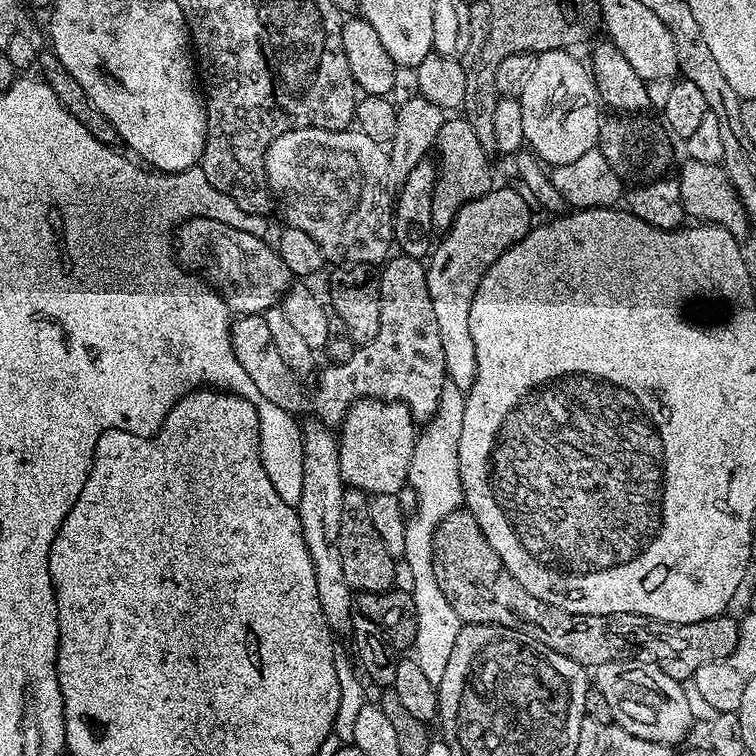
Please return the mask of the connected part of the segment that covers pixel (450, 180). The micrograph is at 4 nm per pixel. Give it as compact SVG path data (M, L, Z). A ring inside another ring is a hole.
M462 118L445 119L440 139L438 141L438 152L440 148L440 160L438 159L438 179L434 186L434 198L430 210L430 222L437 233L443 234L458 218L458 210L466 206L472 200L482 198L487 192L493 191L492 164L490 154L478 142L478 138L471 128L470 122Z

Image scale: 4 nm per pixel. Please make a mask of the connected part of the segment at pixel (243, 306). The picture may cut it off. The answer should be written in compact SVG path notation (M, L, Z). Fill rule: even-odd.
M195 216L175 229L174 255L181 268L199 274L220 293L229 313L258 316L268 308L277 307L294 284L291 270L268 242L263 236L238 230L220 220Z

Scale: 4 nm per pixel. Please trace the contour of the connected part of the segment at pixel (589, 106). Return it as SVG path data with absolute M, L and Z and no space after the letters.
M559 48L541 52L532 61L532 73L526 78L526 86L518 97L522 106L522 130L527 147L537 159L548 166L578 162L586 150L600 143L600 121L602 105L596 95L596 85L592 83L592 73L571 51Z

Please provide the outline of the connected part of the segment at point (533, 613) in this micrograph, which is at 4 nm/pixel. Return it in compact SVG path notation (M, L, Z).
M467 510L452 512L436 527L436 533L432 539L432 561L434 562L434 574L438 578L438 586L442 586L442 594L446 594L446 602L450 602L450 606L454 606L454 614L458 614L458 618L464 624L493 624L494 626L502 626L513 632L518 632L521 636L539 644L541 648L554 650L556 656L570 658L572 664L578 664L581 669L584 670L594 670L598 666L613 664L619 660L637 660L639 664L653 664L655 668L662 670L662 674L666 674L670 678L683 682L693 679L696 672L702 670L702 666L706 666L706 662L718 662L722 658L726 658L730 655L734 650L734 646L738 646L738 630L740 626L735 619L732 621L730 618L731 615L728 614L717 614L705 620L675 624L672 620L655 620L649 616L639 616L638 614L630 614L629 612L615 612L614 614L574 614L573 612L567 612L561 608L550 606L546 602L542 602L542 598L534 598L522 586L522 582L518 582L518 578L514 578L510 574L510 570L506 570L506 566L502 562L502 558L498 558L494 546L490 546L490 542L486 542L486 534L482 534L482 526L478 526L474 514Z

